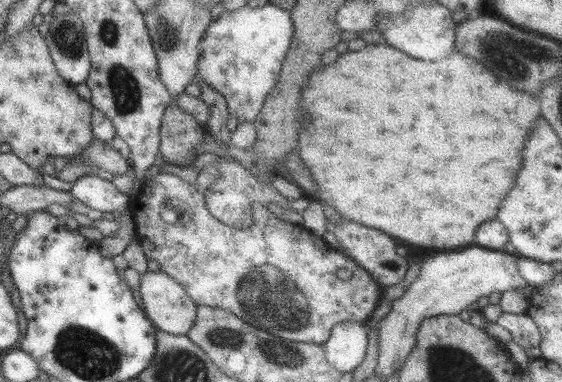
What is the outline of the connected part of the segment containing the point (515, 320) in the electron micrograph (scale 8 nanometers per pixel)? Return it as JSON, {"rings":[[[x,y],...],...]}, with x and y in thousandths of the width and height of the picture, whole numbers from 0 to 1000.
{"rings":[[[893,814],[883,838],[883,848],[909,877],[911,895],[922,908],[929,914],[959,908],[963,877],[950,840],[934,819],[909,822]]]}

